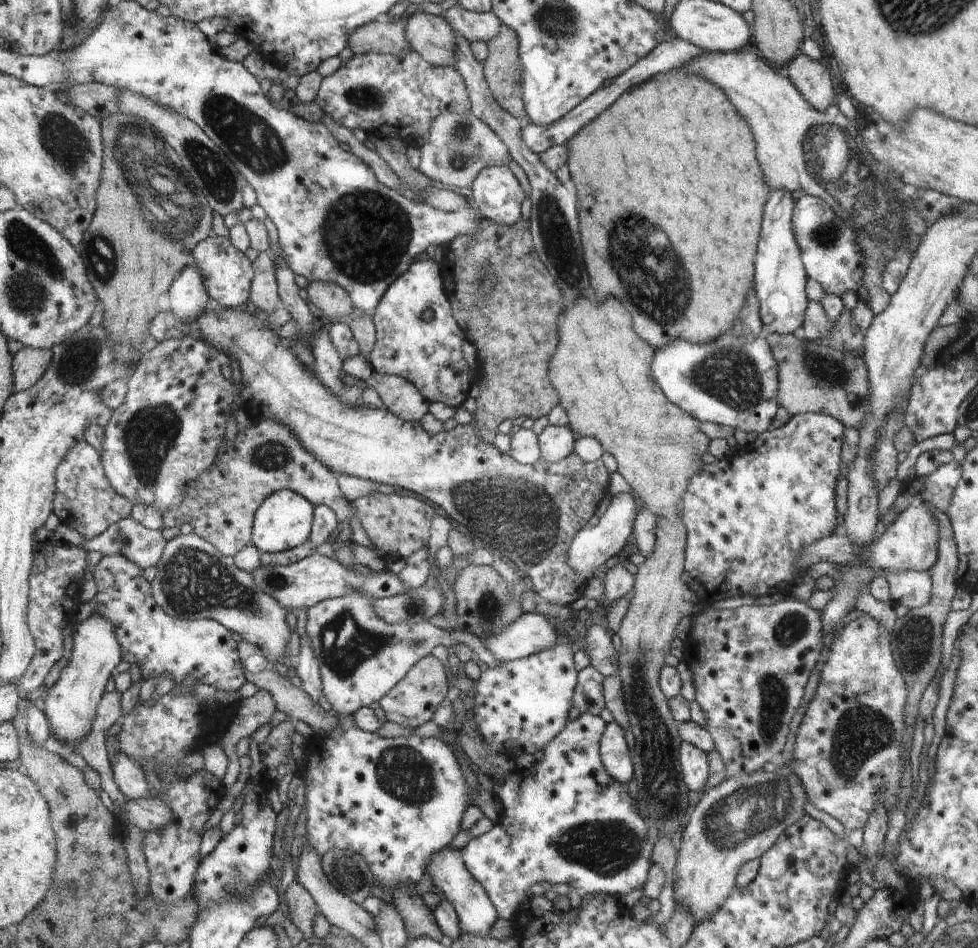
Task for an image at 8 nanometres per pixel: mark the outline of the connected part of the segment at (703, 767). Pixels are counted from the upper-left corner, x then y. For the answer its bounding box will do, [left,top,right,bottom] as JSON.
[680,741,709,792]

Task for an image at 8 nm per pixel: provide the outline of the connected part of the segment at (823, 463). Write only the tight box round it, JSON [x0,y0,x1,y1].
[680,413,846,607]

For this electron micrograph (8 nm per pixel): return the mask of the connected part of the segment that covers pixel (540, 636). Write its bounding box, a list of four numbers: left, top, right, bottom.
[486,612,562,661]

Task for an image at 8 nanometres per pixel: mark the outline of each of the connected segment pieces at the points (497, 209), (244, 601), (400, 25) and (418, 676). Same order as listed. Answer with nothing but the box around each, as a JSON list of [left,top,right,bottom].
[[468,166,524,226],[153,533,290,663],[349,22,409,54],[378,653,448,728]]

